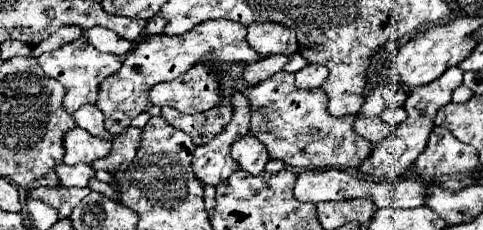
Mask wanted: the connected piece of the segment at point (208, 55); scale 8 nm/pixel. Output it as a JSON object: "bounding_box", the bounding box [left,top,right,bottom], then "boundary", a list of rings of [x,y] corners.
{"bounding_box":[97,21,259,135],"boundary":[[[207,21],[207,25],[199,25],[199,29],[193,29],[191,33],[169,37],[169,35],[145,35],[141,41],[137,41],[135,49],[131,49],[123,57],[123,65],[117,73],[103,79],[99,85],[99,97],[97,107],[105,115],[105,129],[111,135],[123,133],[143,111],[149,111],[153,103],[147,99],[147,93],[153,85],[163,81],[173,81],[187,69],[191,69],[199,61],[213,61],[213,63],[255,63],[259,61],[259,55],[247,45],[247,29],[243,25],[235,25],[233,21]]]}

